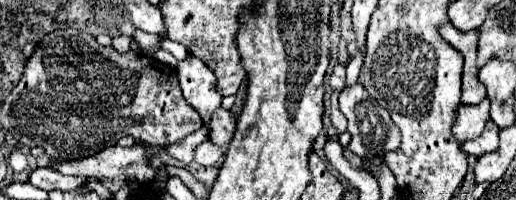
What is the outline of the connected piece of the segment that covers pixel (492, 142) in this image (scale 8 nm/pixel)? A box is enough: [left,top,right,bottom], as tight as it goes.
[462,120,500,156]

